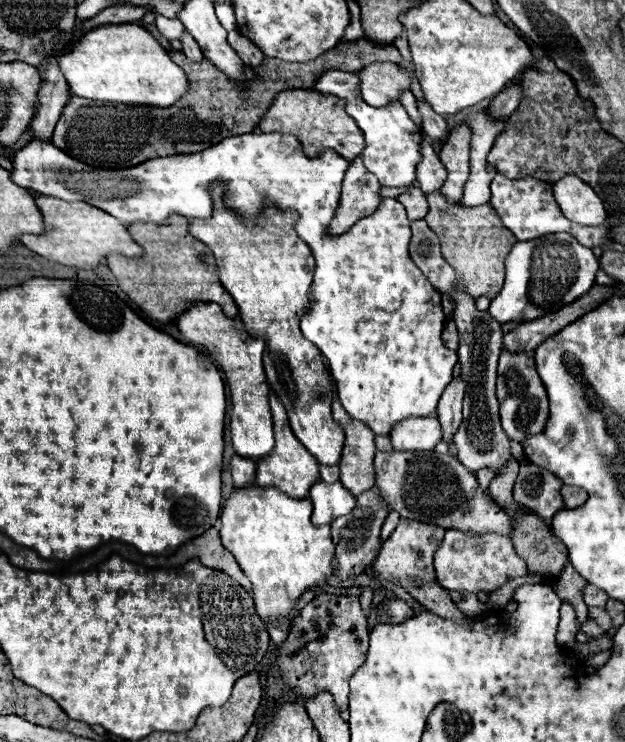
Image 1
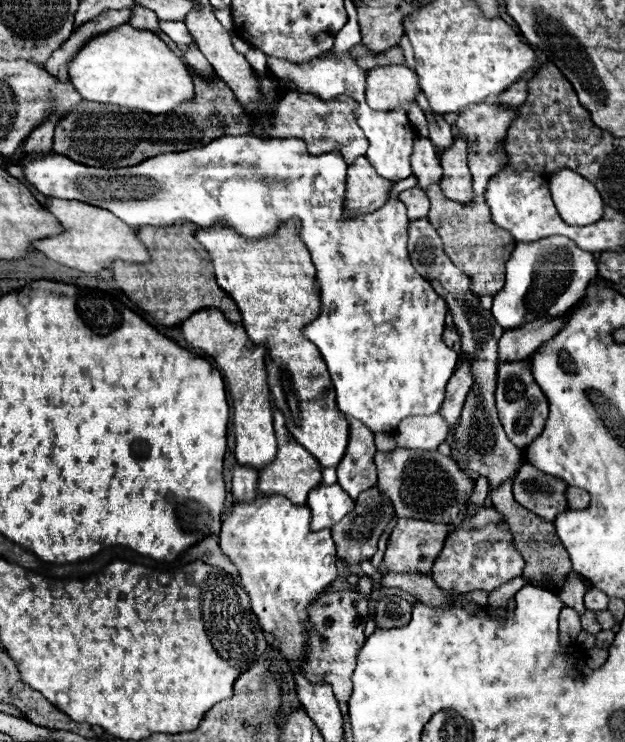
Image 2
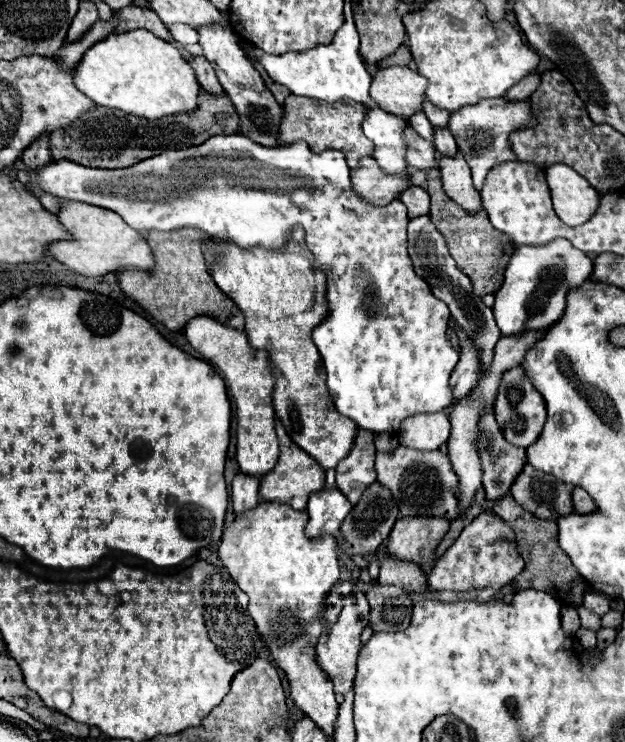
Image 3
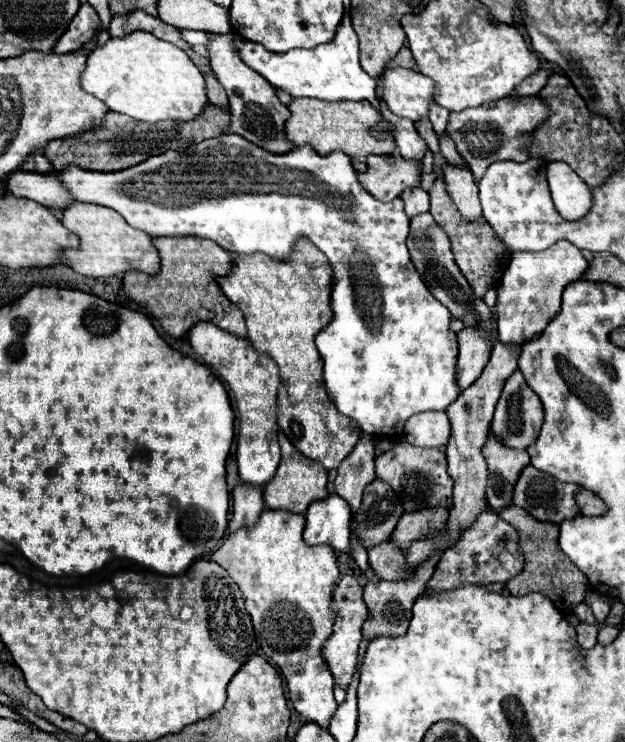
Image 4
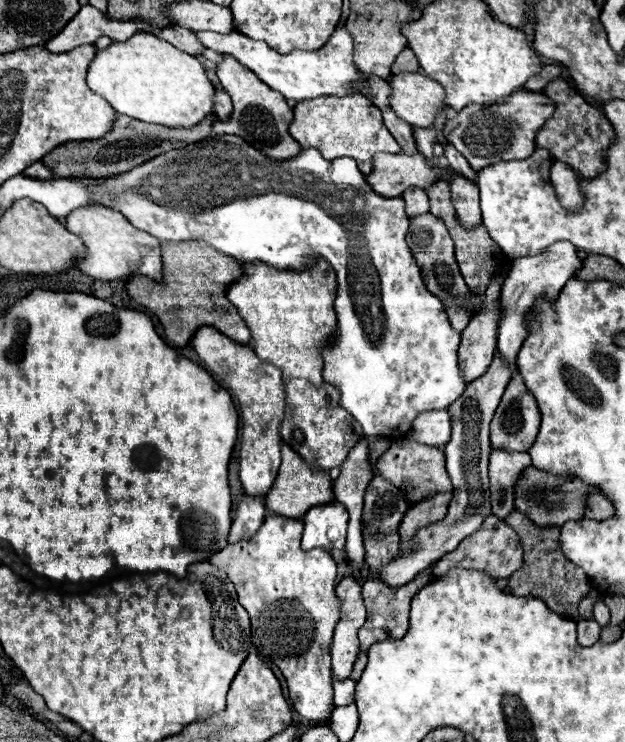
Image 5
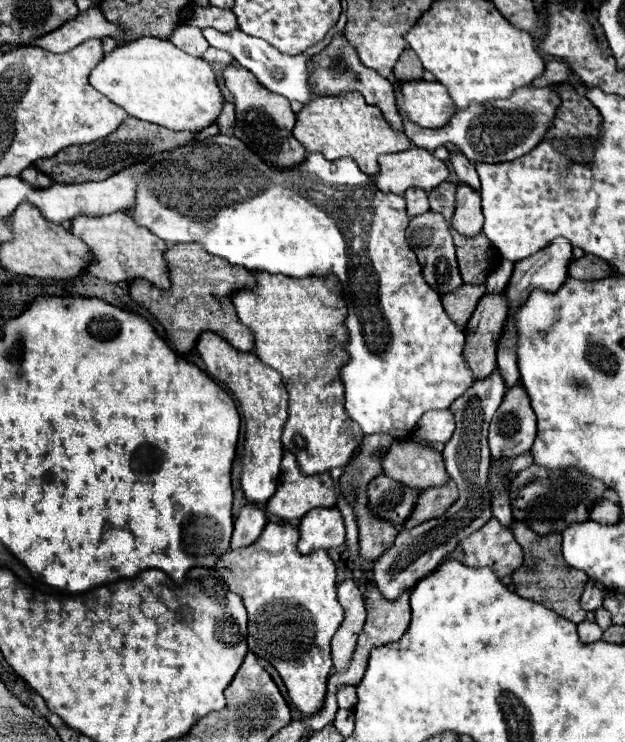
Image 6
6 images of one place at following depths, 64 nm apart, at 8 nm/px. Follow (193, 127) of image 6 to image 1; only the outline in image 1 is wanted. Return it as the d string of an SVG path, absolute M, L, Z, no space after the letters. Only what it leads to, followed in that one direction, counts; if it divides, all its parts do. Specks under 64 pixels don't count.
M138 24L104 26L92 34L84 34L84 38L60 58L60 68L70 84L70 92L88 100L168 108L188 92L186 72L170 58L164 46Z

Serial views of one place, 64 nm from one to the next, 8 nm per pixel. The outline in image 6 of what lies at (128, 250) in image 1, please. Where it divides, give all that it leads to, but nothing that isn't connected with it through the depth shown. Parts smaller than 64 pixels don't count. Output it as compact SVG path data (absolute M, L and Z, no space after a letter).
M108 214L104 218L74 218L72 234L84 240L96 262L88 268L88 272L104 282L130 282L136 278L144 278L162 290L170 290L168 266L164 260L166 244L156 238L148 228L138 226L128 214Z

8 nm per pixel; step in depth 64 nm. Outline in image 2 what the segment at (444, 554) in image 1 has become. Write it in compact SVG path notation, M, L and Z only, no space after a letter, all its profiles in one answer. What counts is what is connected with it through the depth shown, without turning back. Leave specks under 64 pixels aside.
M486 524L484 528L454 530L448 534L446 544L432 566L432 580L438 588L448 592L486 590L492 592L502 584L518 578L524 570L524 560L514 548L512 534L506 524Z

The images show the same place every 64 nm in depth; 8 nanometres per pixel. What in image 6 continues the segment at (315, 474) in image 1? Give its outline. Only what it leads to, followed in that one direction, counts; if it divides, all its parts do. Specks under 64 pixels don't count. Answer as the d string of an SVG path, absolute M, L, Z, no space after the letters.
M286 450L284 458L282 458L280 486L276 488L276 494L268 500L266 512L278 516L284 522L298 522L312 508L334 508L336 500L338 500L338 484L332 480L332 476L328 472L316 474L316 476L304 476L298 468L296 458Z

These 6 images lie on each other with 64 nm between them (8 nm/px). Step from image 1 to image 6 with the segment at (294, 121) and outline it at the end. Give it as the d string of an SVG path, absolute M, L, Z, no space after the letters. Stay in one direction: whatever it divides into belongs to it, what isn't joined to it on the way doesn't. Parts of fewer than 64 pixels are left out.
M346 92L340 98L314 98L304 104L296 116L298 122L292 134L308 152L320 152L328 160L352 158L368 176L376 176L380 172L378 156L404 152L412 146L412 142L402 132L394 130L384 120L382 110L378 106L366 104L359 92Z

